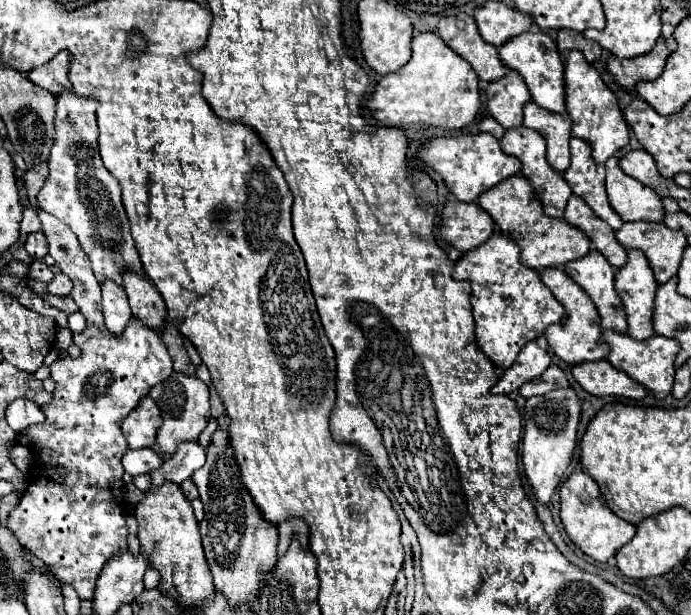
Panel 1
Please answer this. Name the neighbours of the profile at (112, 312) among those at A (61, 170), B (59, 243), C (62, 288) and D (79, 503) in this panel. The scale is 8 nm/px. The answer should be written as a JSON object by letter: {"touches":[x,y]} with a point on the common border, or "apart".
{"A":{"touches":[113,281]},"B":{"touches":[100,305]},"C":"apart","D":{"touches":[122,329]}}

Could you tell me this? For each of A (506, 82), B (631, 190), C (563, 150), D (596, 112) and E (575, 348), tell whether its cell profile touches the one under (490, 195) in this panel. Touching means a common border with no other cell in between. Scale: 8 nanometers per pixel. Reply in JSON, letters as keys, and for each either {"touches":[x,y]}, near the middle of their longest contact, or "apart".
{"A":"apart","B":"apart","C":"apart","D":"apart","E":{"touches":[553,267]}}

